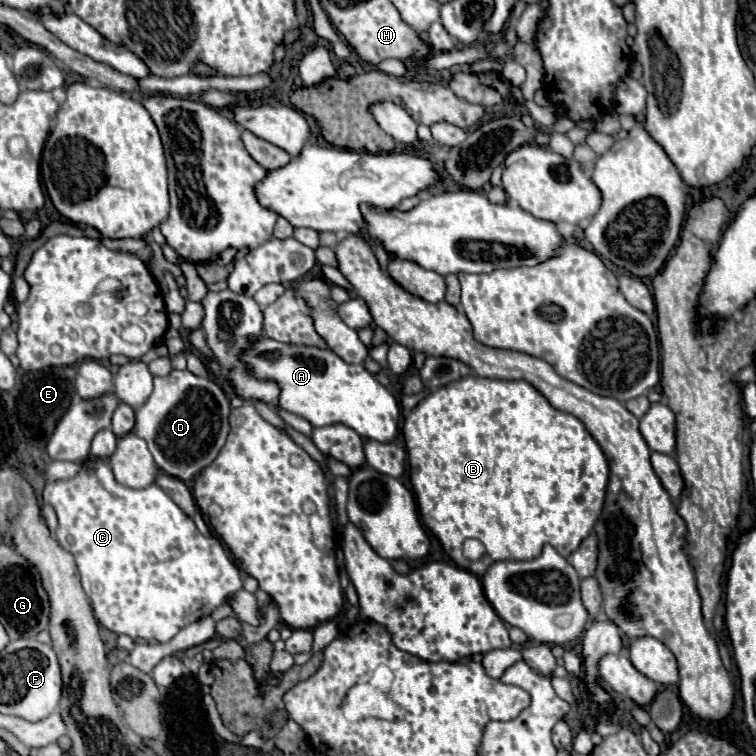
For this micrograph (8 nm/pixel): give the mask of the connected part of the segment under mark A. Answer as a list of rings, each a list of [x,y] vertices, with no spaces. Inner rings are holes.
[[[267,336],[251,342],[251,348],[243,352],[243,364],[257,380],[271,380],[279,386],[279,406],[283,410],[309,420],[313,426],[339,422],[353,428],[361,438],[379,442],[391,442],[397,434],[399,404],[363,364],[347,364],[325,348],[283,344]]]

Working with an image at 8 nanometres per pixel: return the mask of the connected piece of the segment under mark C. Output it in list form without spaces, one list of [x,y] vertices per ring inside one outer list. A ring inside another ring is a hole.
[[[85,460],[75,478],[47,484],[43,500],[49,502],[59,518],[55,536],[59,544],[75,556],[81,584],[91,600],[95,618],[115,634],[127,634],[133,640],[171,640],[181,628],[211,614],[217,606],[229,602],[229,596],[241,590],[241,574],[231,554],[215,536],[203,536],[195,522],[157,486],[133,490],[119,484],[103,460]]]

